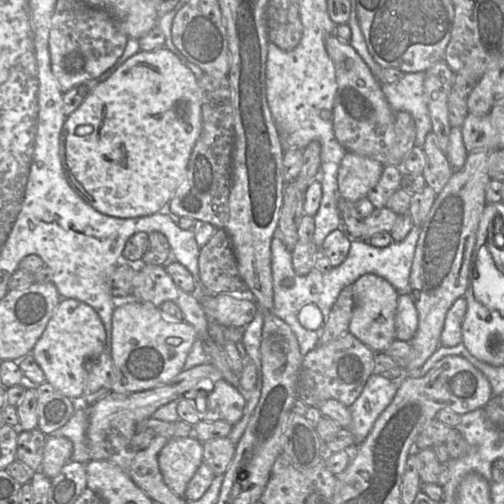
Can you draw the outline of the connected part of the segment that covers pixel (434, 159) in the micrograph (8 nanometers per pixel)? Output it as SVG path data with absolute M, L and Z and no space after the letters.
M430 131L423 145L426 165L422 172L426 185L430 186L438 195L452 175L453 171L446 154L438 147L435 134Z

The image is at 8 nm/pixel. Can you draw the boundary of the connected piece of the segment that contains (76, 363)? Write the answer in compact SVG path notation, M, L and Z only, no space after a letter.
M62 298L31 353L43 371L45 381L64 396L76 399L82 396L86 383L86 361L92 356L99 356L104 351L105 345L106 331L96 310L80 300Z

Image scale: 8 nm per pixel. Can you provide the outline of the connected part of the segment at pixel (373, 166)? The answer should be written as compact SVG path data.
M351 151L346 152L337 175L340 196L352 203L367 197L378 183L383 168L377 160Z

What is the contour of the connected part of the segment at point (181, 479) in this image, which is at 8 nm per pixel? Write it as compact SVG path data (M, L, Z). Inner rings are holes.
M194 436L171 439L161 449L158 462L166 485L184 497L189 481L203 462L203 443Z

